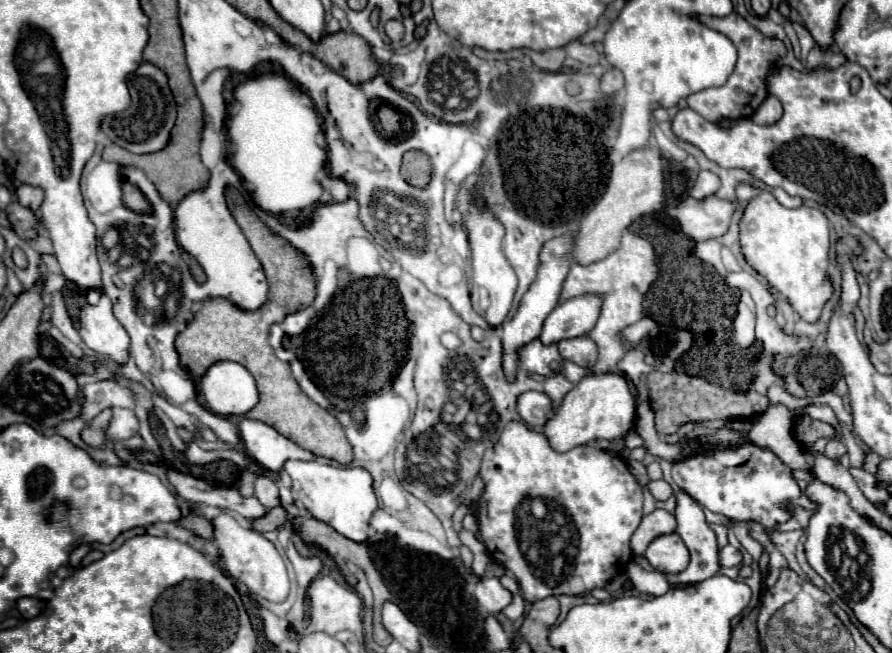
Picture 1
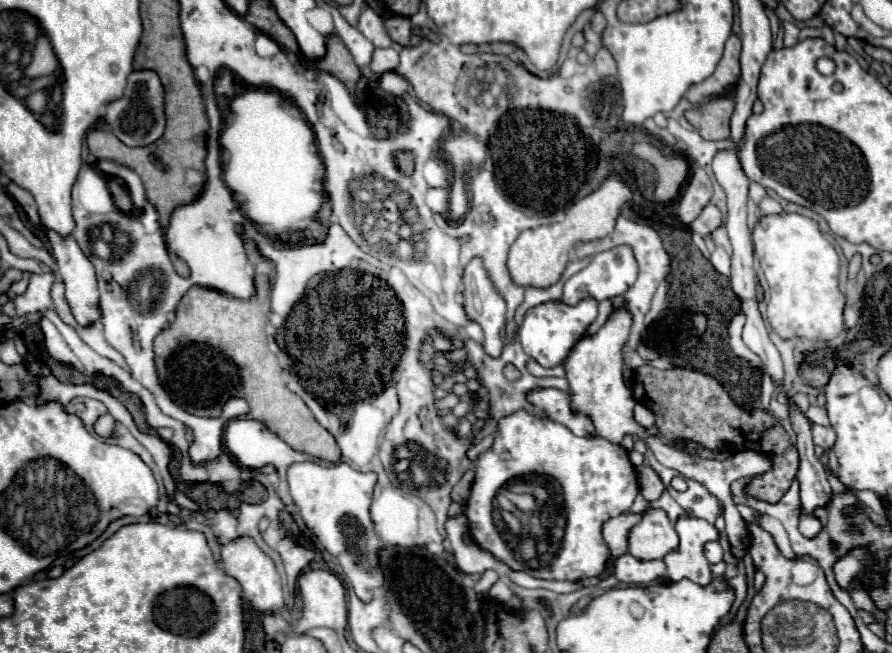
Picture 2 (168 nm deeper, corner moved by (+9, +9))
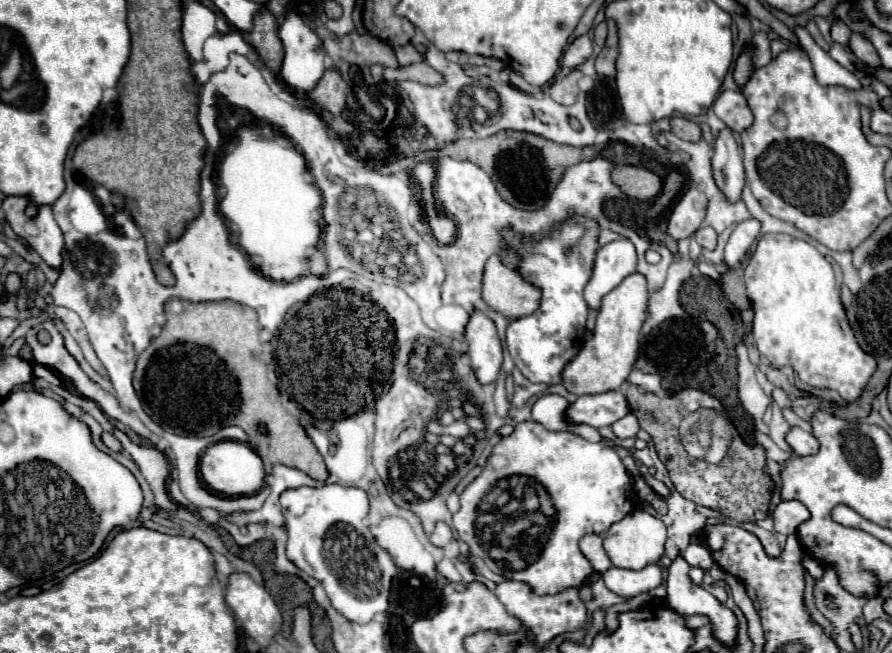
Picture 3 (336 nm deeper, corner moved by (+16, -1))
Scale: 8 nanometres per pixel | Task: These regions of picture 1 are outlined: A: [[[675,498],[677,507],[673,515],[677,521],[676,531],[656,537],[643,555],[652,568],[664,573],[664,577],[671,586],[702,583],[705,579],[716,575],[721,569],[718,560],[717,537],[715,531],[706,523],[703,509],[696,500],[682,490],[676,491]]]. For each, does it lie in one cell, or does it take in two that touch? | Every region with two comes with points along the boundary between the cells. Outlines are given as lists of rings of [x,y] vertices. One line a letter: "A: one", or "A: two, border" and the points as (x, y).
A: two, border (675, 531), (685, 544), (689, 560), (682, 570), (664, 573)

